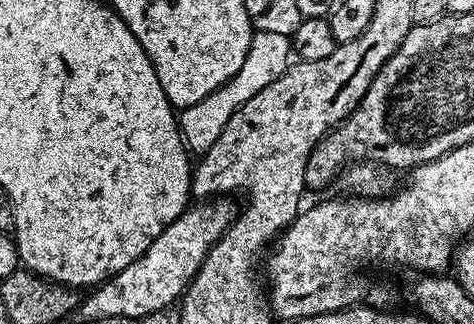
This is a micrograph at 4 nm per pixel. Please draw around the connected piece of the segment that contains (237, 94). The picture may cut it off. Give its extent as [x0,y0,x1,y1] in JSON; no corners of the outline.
[178,31,293,157]

